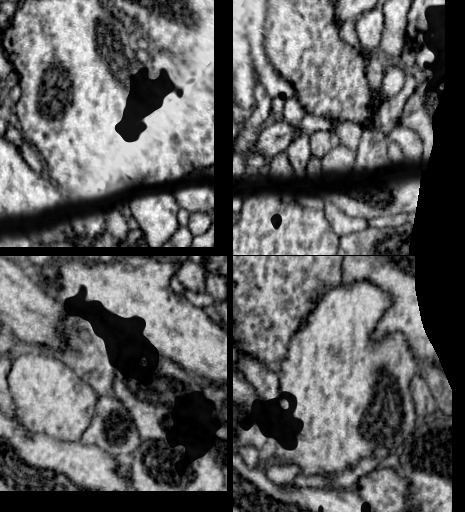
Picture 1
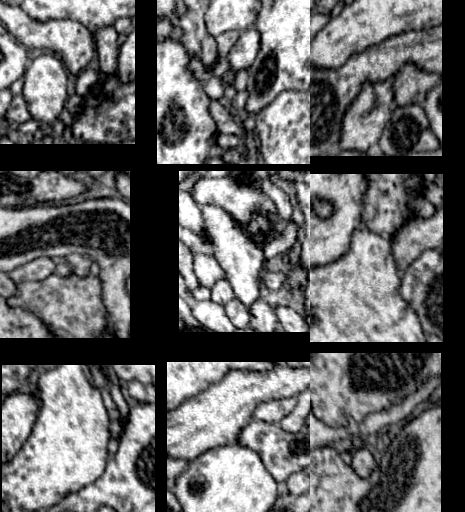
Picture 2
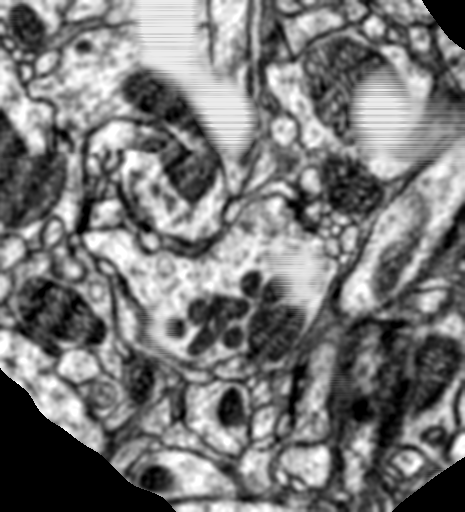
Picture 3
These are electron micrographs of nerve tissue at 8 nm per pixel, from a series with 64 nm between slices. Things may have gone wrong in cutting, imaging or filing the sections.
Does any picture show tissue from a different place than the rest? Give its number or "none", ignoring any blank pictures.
3

